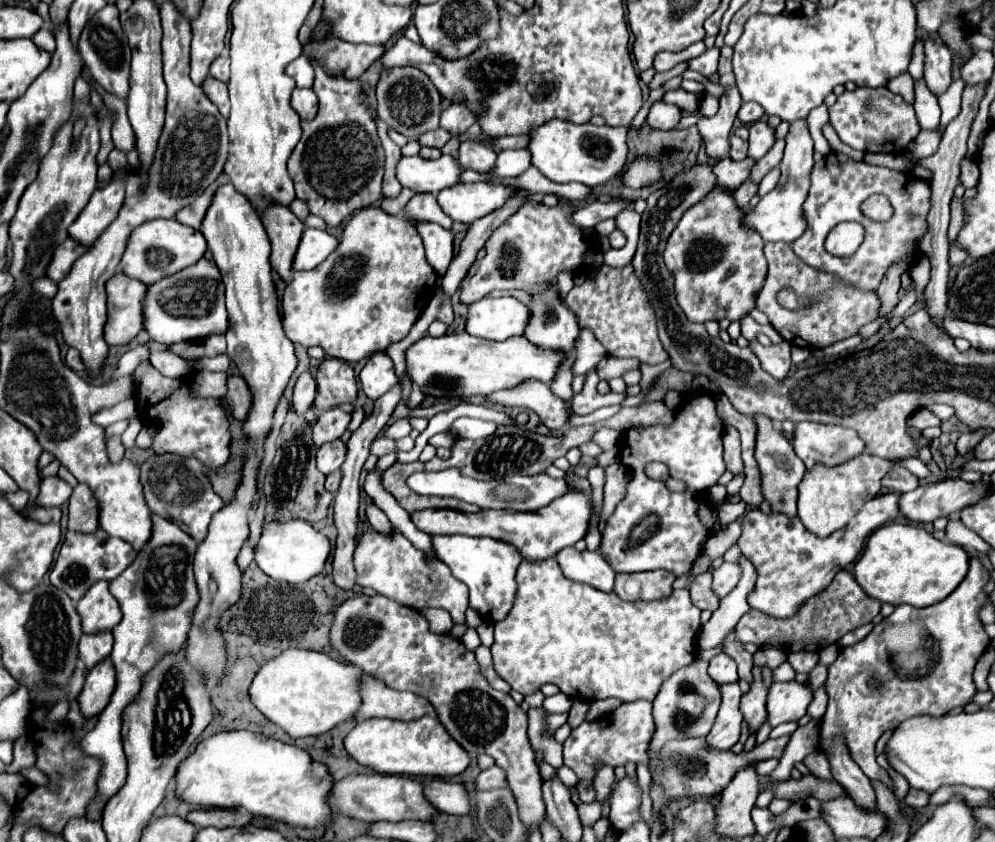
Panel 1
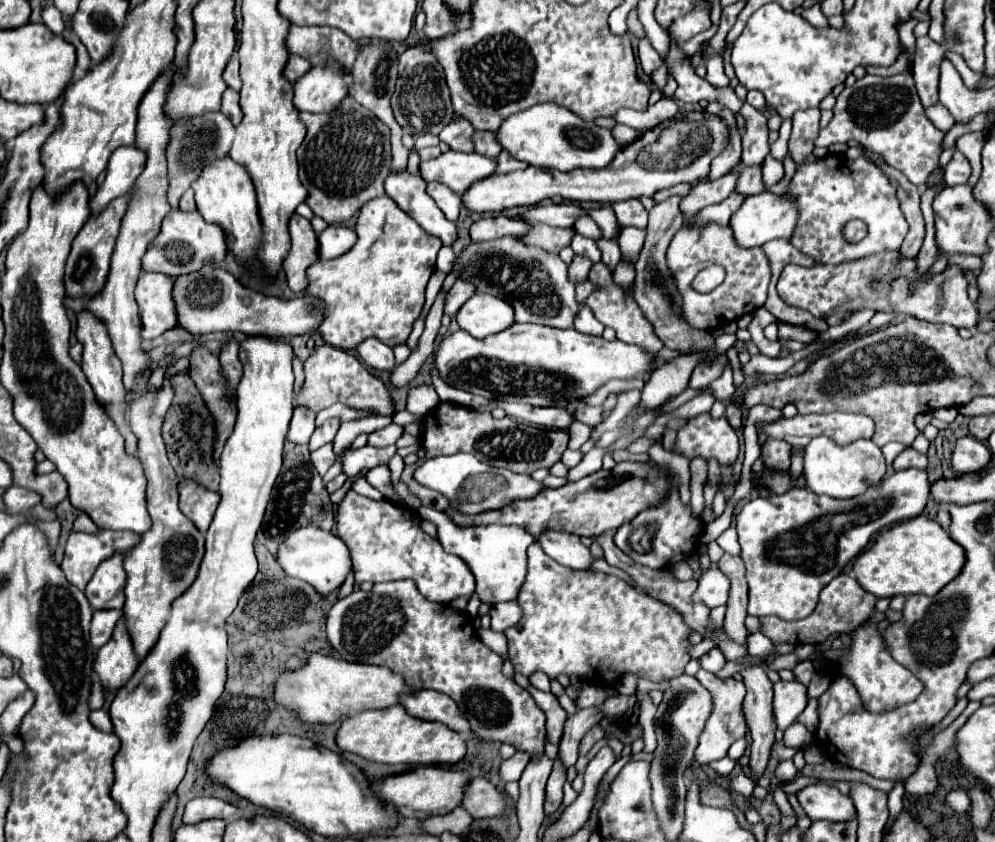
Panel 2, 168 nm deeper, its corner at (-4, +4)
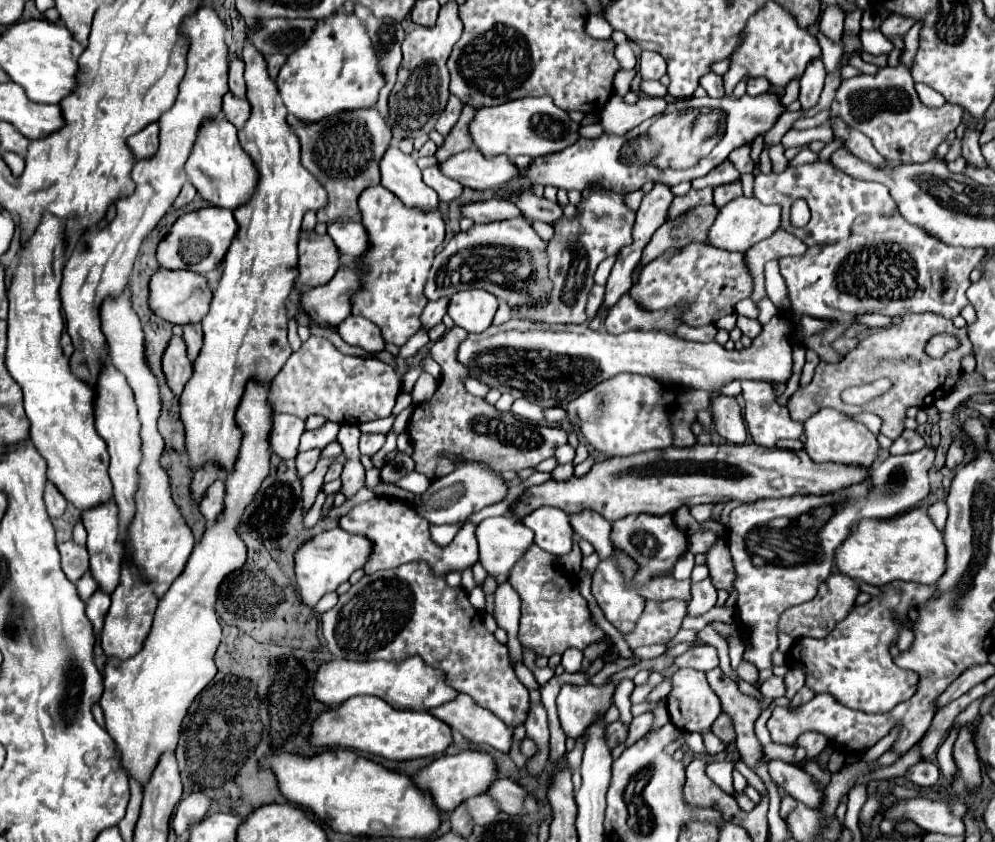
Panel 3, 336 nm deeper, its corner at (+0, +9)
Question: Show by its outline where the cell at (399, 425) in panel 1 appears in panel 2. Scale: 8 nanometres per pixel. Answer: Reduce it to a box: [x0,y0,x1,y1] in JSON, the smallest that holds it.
[368,423,404,447]

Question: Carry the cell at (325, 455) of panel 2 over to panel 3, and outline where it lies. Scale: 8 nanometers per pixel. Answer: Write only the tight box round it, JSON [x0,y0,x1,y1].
[296,450,320,478]

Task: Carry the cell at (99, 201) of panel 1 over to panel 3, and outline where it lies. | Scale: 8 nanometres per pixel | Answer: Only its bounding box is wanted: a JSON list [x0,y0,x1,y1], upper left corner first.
[128,122,160,160]

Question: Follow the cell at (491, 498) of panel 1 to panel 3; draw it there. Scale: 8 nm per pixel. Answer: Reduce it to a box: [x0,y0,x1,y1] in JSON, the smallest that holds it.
[414,456,506,524]

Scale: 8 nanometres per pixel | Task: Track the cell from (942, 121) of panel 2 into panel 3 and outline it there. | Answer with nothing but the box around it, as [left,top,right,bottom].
[916,84,946,108]

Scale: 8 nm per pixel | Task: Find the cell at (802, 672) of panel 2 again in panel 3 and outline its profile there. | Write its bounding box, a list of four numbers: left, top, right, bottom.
[784,668,804,700]

